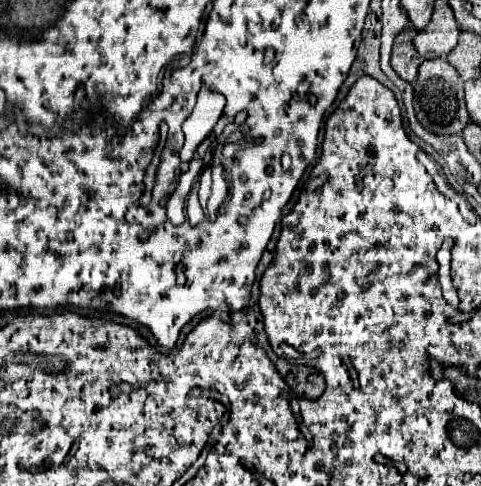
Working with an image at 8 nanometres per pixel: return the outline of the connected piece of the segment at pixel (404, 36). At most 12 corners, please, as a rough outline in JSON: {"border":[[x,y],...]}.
{"border":[[415,28],[399,32],[391,66],[407,82],[417,80],[423,58],[413,46]]}

